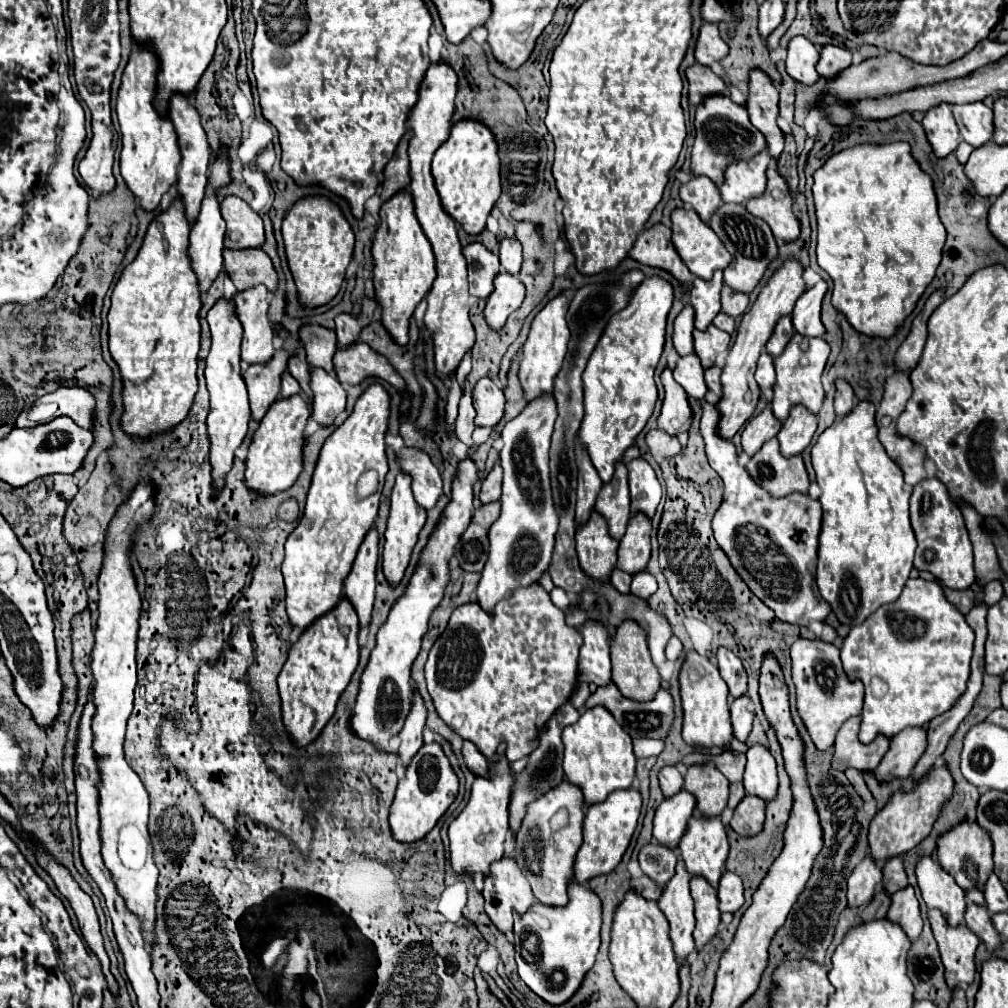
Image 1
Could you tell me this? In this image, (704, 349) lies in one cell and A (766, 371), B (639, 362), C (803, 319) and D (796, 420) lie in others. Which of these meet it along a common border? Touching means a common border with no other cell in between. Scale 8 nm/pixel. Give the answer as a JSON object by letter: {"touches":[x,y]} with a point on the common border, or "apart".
{"A":"apart","B":"apart","C":"apart","D":"apart"}

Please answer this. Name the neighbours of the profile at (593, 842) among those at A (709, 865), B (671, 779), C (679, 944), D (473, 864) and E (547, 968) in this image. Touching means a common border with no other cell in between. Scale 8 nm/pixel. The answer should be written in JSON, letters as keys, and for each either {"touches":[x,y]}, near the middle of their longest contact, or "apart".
{"A":"apart","B":"apart","C":"apart","D":"apart","E":{"touches":[579,880]}}

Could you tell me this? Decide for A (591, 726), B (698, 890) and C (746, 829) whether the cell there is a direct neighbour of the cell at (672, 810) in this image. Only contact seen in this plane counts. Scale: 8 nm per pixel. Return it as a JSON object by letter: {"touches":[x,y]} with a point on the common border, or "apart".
{"A":"apart","B":"apart","C":"apart"}

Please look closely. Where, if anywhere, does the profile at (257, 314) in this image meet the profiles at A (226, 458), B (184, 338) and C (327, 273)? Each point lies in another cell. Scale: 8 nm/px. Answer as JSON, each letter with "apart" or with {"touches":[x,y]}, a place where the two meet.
{"A":{"touches":[242,327]},"B":"apart","C":"apart"}

